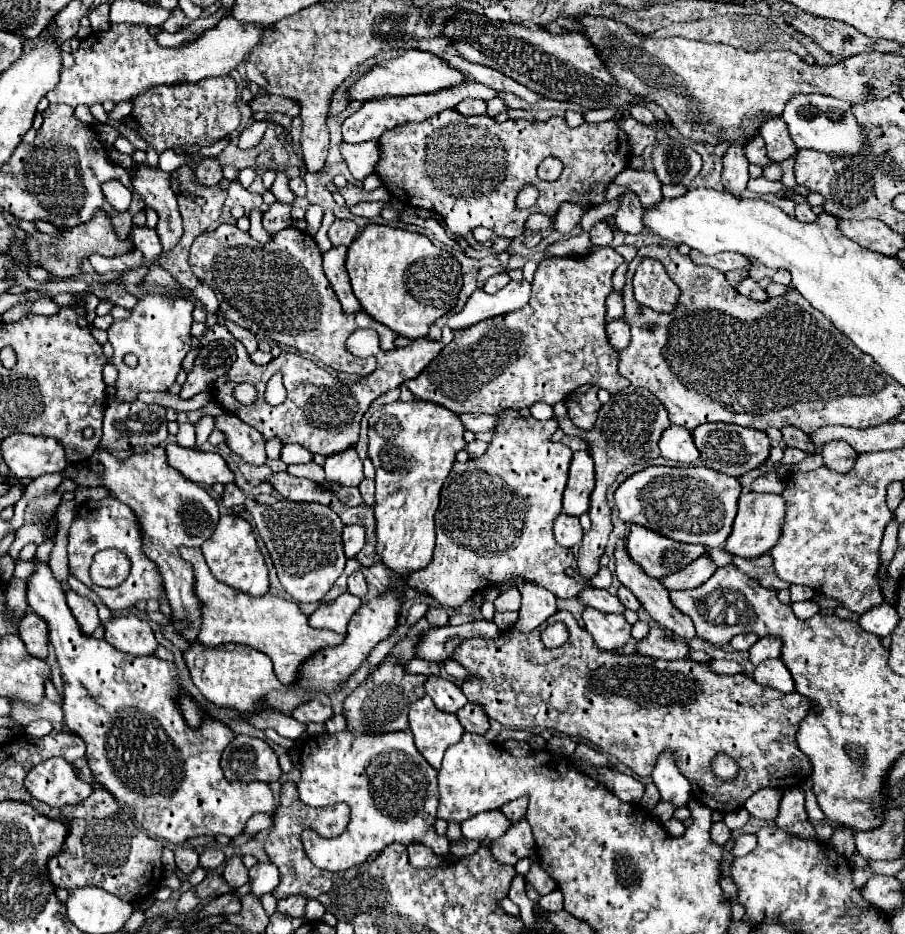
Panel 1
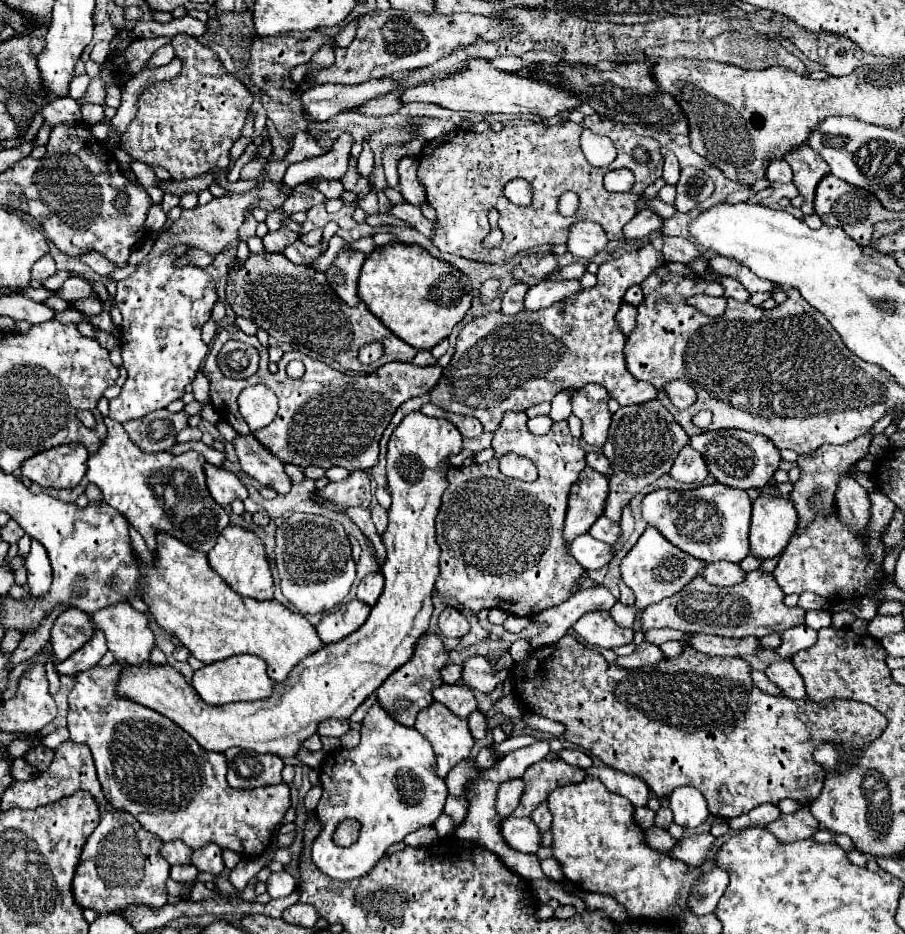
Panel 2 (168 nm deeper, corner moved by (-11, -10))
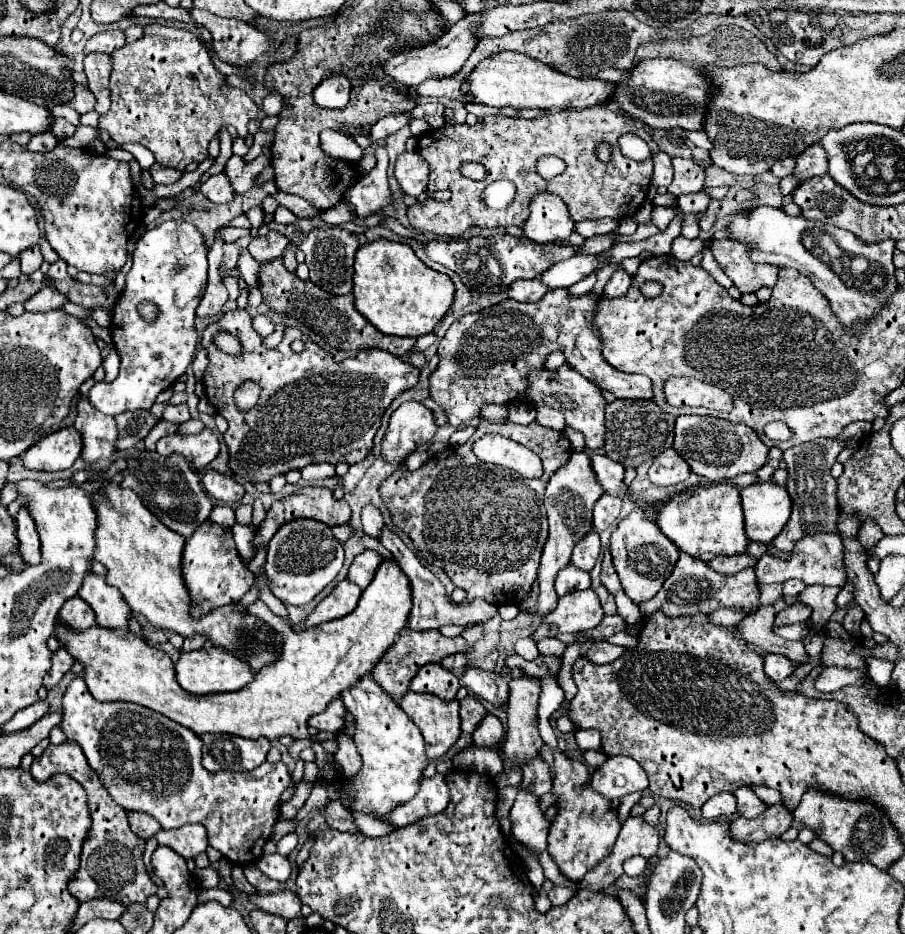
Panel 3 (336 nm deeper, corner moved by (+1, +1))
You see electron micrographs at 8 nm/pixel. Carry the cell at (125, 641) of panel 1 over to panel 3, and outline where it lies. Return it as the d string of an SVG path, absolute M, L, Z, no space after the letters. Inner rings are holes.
M87 574L85 582L79 590L79 596L89 602L89 606L95 610L97 624L103 628L127 628L129 620L129 606L125 606L121 594L117 594L117 588L109 586L103 576L99 574Z

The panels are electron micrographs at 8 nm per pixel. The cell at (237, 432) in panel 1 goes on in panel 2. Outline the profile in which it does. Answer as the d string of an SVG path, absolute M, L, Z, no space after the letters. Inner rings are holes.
M253 433L249 437L239 435L231 443L239 457L241 469L247 475L257 479L261 485L275 487L275 491L281 495L291 491L291 479L287 477L283 463L277 461L277 457L273 457L273 453L265 451L263 445L253 437Z

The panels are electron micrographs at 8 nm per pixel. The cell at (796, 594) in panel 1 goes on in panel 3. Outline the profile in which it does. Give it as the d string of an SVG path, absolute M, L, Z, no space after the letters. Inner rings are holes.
M787 580L783 584L783 594L785 596L799 596L805 590L805 584L801 580Z

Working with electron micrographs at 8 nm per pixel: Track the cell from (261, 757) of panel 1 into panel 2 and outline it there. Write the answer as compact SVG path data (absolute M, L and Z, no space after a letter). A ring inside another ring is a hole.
M231 747L227 755L227 783L235 789L257 789L265 785L281 783L283 761L277 755L259 755L255 751L245 751Z

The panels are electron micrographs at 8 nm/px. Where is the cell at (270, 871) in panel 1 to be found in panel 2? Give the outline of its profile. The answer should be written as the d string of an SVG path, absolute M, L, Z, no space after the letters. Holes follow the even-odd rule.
M285 869L279 873L271 873L267 879L267 893L271 895L271 899L279 899L279 897L287 897L297 889L297 881L293 879L293 875L289 875Z

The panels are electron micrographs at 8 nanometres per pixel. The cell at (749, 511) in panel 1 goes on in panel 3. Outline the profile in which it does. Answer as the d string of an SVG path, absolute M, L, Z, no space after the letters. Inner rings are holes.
M757 482L741 488L747 536L755 542L769 544L785 526L791 514L787 490L773 482Z

